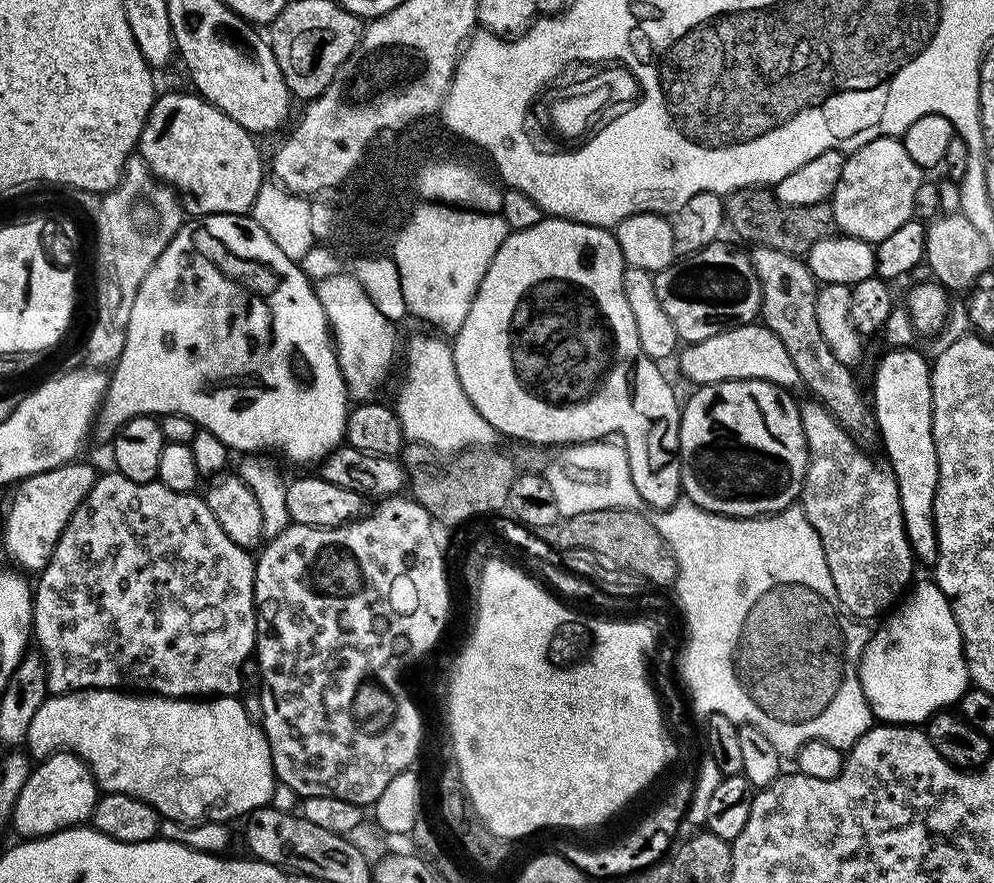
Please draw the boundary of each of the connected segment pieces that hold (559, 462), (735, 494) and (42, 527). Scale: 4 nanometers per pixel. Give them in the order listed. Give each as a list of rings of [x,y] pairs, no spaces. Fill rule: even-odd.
[[[605,438],[564,446],[557,452],[560,453],[542,469],[542,475],[546,482],[550,482],[550,490],[554,490],[554,502],[558,502],[561,517],[586,514],[586,510],[636,510],[641,507],[642,497],[638,486],[634,486],[628,465],[628,451],[623,443]]]
[[[729,382],[719,384],[699,385],[696,393],[682,404],[680,413],[680,486],[683,495],[699,508],[708,512],[717,512],[720,516],[770,516],[781,512],[784,508],[793,507],[801,499],[804,491],[804,479],[808,469],[808,443],[804,433],[804,423],[800,417],[801,405],[796,405],[792,392],[787,387],[763,382]]]
[[[73,462],[61,468],[46,470],[28,480],[15,485],[12,505],[8,508],[8,517],[4,520],[4,548],[17,560],[21,569],[39,574],[48,564],[54,546],[74,510],[90,494],[96,485],[98,471],[92,464]]]

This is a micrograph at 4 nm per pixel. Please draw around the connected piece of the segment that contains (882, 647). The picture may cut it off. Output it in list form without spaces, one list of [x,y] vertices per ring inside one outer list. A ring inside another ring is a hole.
[[[930,578],[918,580],[913,590],[873,636],[871,633],[860,659],[863,694],[873,717],[881,723],[923,725],[936,713],[953,707],[970,686],[964,642],[949,600]]]

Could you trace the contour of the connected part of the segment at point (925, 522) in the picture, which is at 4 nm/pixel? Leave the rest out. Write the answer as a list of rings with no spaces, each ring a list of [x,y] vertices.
[[[909,346],[885,351],[885,356],[876,368],[876,377],[872,380],[870,408],[874,413],[875,427],[880,427],[880,436],[884,439],[884,452],[888,455],[890,471],[896,477],[904,529],[912,547],[912,555],[919,563],[921,560],[932,566],[938,554],[934,522],[938,454],[934,450],[932,429],[932,370],[929,357],[915,352],[914,348]]]

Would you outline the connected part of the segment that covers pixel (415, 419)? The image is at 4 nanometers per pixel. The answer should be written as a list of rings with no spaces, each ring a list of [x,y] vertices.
[[[422,340],[406,356],[406,376],[394,401],[396,416],[405,437],[424,444],[437,454],[459,454],[481,446],[497,443],[498,433],[470,402],[463,392],[455,368],[453,347],[447,342]]]

